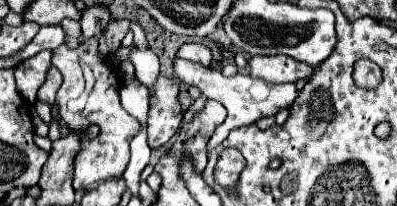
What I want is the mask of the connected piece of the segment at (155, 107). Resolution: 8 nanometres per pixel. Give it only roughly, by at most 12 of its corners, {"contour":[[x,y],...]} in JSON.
{"contour":[[160,75],[150,99],[150,147],[166,145],[180,129],[178,85]]}

